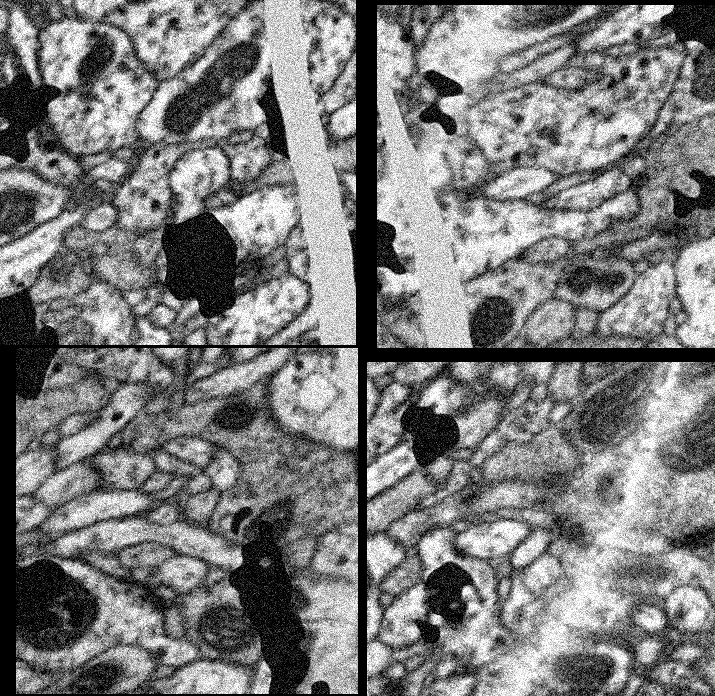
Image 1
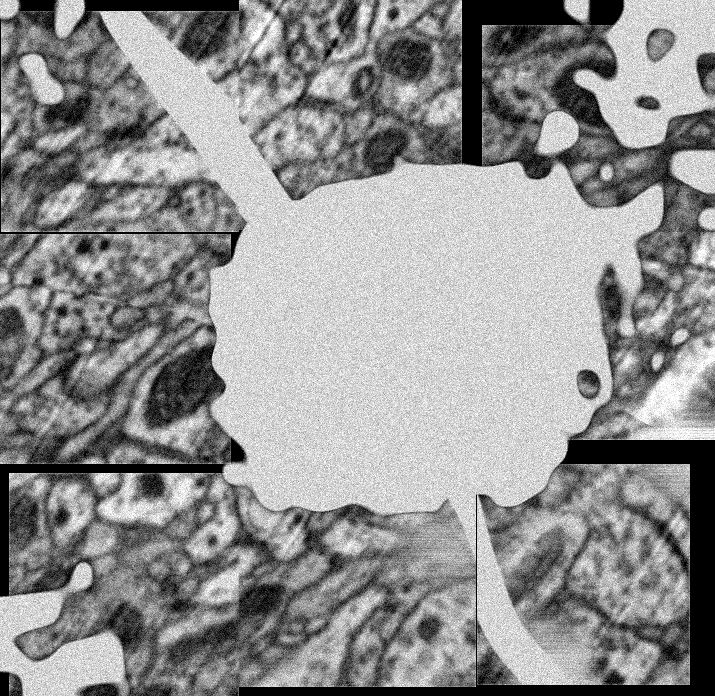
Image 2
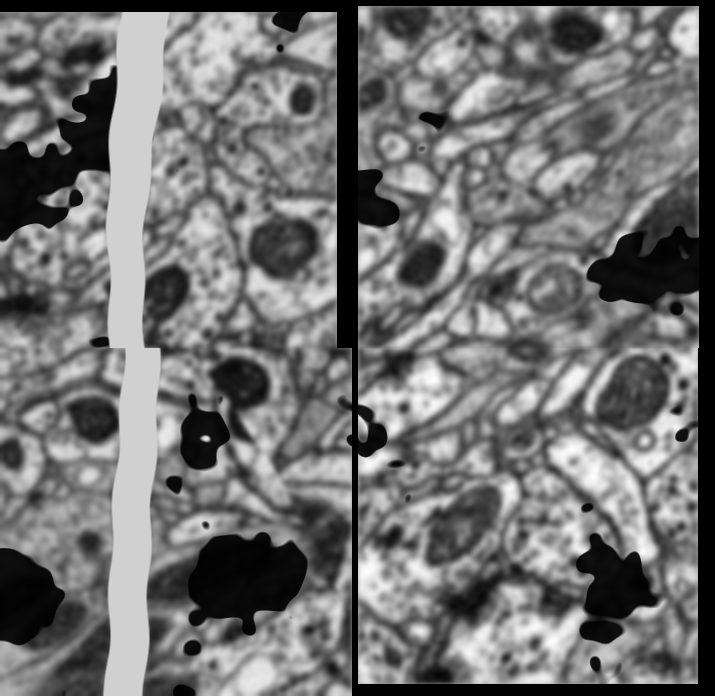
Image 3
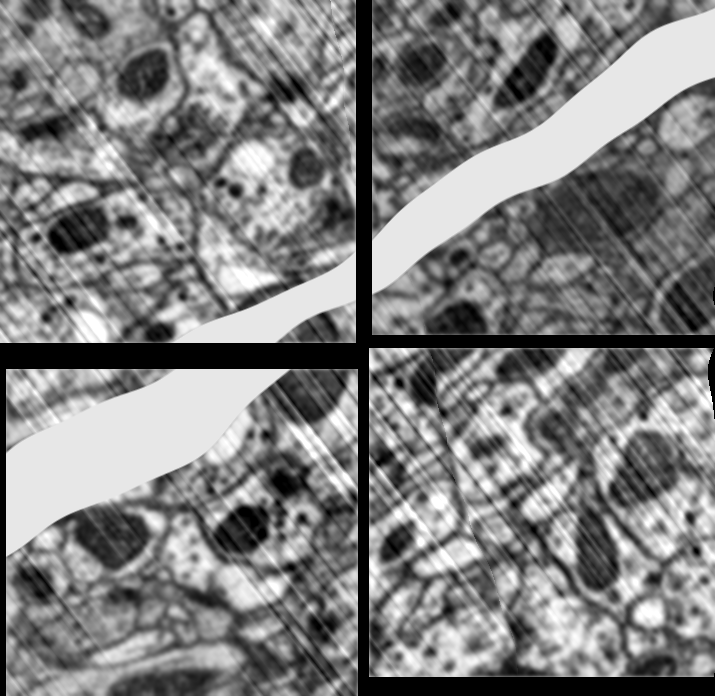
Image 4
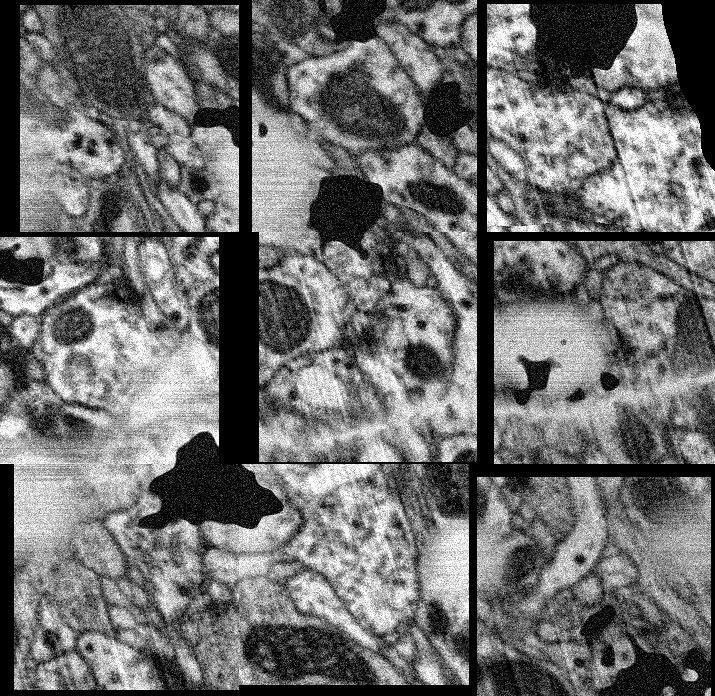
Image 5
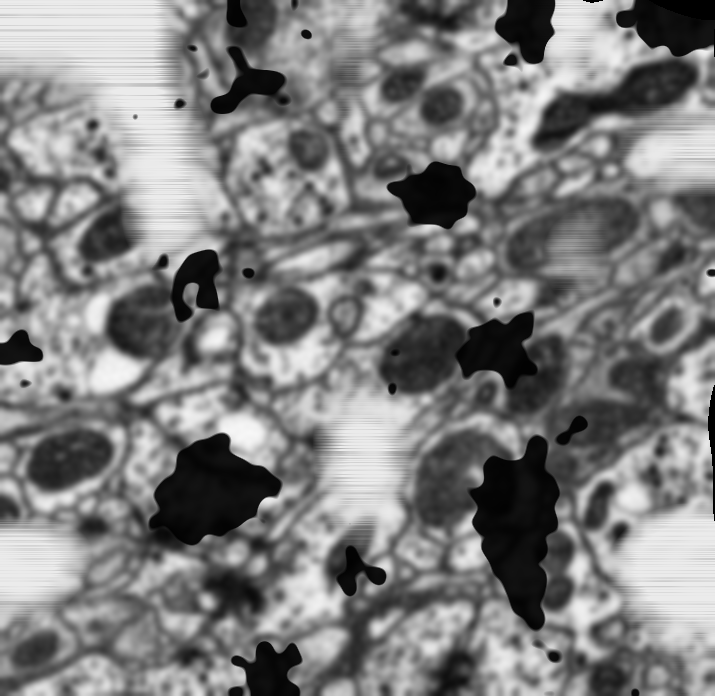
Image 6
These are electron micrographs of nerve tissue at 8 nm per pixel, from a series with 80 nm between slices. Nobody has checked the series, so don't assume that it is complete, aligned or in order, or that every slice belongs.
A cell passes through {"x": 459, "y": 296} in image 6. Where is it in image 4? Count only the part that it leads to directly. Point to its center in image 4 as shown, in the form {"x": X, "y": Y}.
{"x": 525, "y": 258}

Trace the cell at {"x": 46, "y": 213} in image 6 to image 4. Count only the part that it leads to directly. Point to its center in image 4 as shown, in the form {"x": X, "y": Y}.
{"x": 31, "y": 192}

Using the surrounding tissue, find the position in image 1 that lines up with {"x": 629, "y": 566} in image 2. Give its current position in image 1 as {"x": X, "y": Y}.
{"x": 100, "y": 83}

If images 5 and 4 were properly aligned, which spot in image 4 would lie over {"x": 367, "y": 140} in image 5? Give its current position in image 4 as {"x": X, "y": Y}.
{"x": 454, "y": 454}

